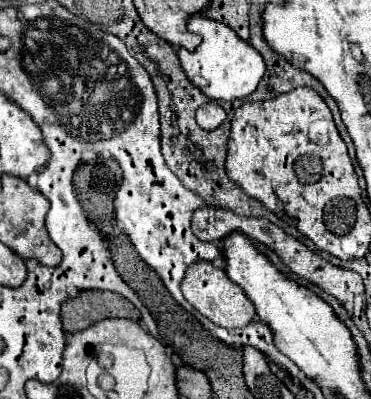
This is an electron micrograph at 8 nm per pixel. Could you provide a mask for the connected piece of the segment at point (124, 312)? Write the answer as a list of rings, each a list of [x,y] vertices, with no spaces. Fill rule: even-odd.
[[[82,291],[78,297],[68,299],[62,305],[62,329],[66,333],[84,331],[110,317],[140,319],[140,313],[128,299],[110,291]]]

